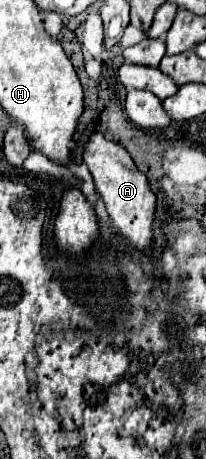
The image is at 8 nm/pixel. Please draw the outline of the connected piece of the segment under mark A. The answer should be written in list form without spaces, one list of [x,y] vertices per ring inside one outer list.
[[[102,132],[90,134],[82,152],[82,160],[94,178],[96,192],[100,194],[112,222],[136,250],[146,252],[152,244],[152,222],[156,210],[156,196],[150,190],[146,176],[136,168],[130,154],[118,142],[104,136]]]

